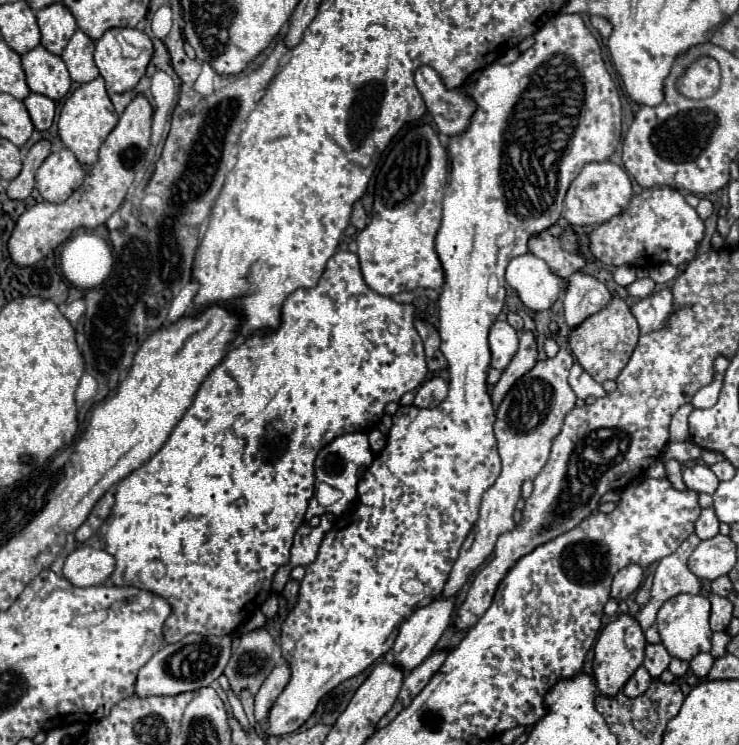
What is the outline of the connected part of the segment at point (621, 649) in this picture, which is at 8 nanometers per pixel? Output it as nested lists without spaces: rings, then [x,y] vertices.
[[[621,613],[617,619],[607,623],[594,644],[593,657],[593,679],[603,695],[615,695],[617,691],[623,689],[627,679],[635,673],[637,667],[641,667],[643,657],[645,657],[645,635],[641,625],[627,613]]]

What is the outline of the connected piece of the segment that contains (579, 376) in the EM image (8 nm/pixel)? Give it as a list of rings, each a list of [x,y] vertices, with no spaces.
[[[573,365],[571,373],[569,373],[569,385],[579,399],[605,395],[605,389],[601,387],[601,383],[597,383],[581,365]]]

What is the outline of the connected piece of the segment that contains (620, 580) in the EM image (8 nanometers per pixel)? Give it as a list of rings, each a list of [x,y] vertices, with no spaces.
[[[629,565],[625,569],[621,569],[611,583],[611,597],[615,601],[625,601],[631,593],[635,593],[639,589],[643,581],[643,569],[639,565]]]

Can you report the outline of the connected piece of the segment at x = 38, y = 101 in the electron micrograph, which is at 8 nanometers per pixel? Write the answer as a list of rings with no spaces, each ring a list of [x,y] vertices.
[[[31,93],[23,103],[25,103],[25,107],[27,107],[29,115],[31,115],[31,121],[33,121],[37,131],[45,131],[45,129],[49,129],[53,125],[55,103],[49,97]]]

